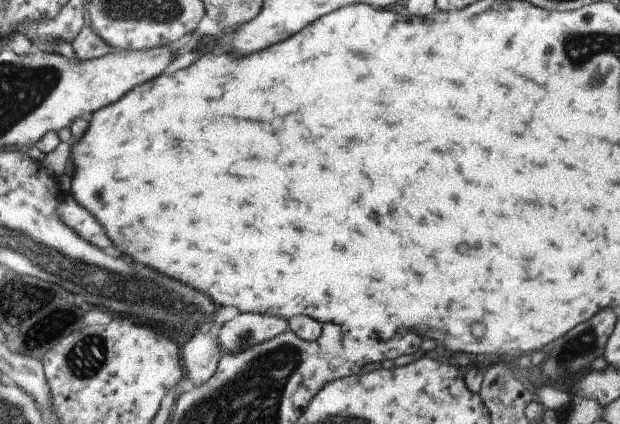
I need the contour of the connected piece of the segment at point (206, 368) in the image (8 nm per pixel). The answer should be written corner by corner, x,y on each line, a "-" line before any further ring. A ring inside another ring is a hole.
208,327
195,331
181,349
184,378
190,379
193,386
201,385
211,377
221,356
220,345
208,331

